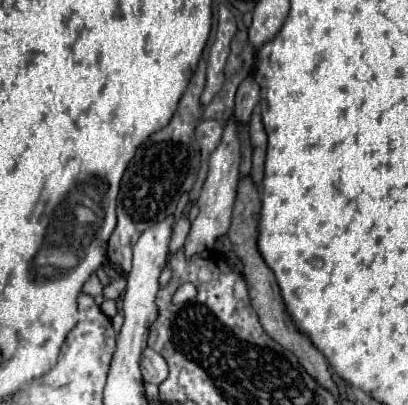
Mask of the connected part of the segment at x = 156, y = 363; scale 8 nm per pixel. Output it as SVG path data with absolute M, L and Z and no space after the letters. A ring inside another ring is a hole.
M150 347L144 349L144 355L140 359L140 369L142 369L144 381L148 381L148 383L160 385L168 377L168 365L166 365L164 357L158 355L156 351L152 351Z

